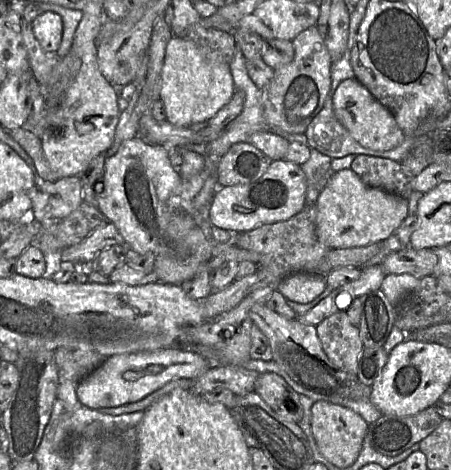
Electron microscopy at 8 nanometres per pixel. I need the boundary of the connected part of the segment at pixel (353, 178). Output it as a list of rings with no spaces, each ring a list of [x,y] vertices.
[[[351,169],[332,172],[327,183],[321,189],[315,206],[318,240],[330,249],[363,247],[383,242],[395,234],[400,224],[409,215],[409,199],[366,185]]]

